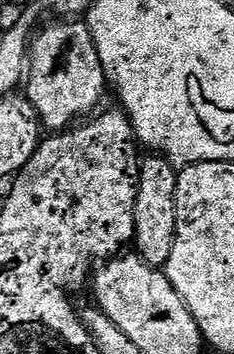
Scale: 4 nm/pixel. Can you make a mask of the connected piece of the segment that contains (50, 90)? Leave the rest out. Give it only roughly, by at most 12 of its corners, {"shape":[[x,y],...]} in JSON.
{"shape":[[86,23],[30,41],[25,99],[44,129],[100,107],[105,77]]}

